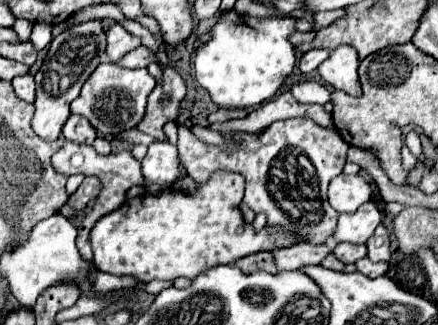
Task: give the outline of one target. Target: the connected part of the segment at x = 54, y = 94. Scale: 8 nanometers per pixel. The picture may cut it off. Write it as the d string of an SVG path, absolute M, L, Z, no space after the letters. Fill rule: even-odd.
M90 20L66 28L50 42L50 50L38 70L36 78L36 114L34 114L34 132L42 138L54 140L60 136L66 118L70 116L70 102L78 98L82 84L96 70L96 66L106 60L106 30L102 20Z

